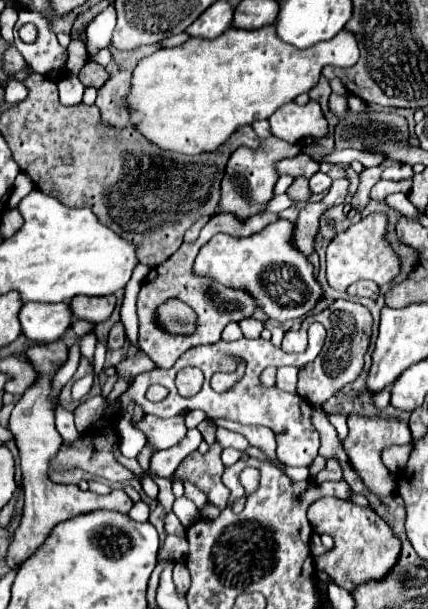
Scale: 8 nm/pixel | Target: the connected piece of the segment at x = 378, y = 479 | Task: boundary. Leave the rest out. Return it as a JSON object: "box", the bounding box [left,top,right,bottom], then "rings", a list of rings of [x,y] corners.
{"box":[342,415,412,497],"rings":[[[350,415],[348,417],[348,437],[342,441],[344,451],[348,453],[348,461],[360,481],[364,481],[364,487],[370,489],[370,493],[376,493],[376,497],[388,497],[396,493],[396,475],[382,463],[382,451],[392,445],[408,445],[412,441],[410,429],[402,421],[384,421],[384,419],[364,419]]]}

